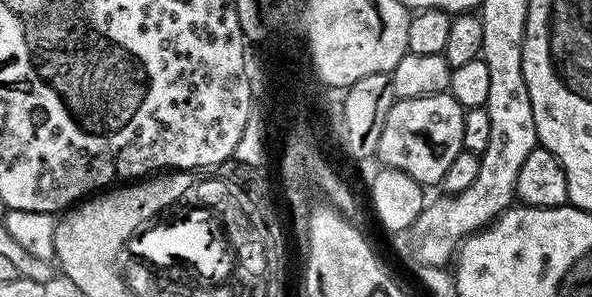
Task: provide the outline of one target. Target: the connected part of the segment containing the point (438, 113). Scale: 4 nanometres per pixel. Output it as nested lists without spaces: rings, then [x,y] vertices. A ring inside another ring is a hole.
[[[448,92],[436,96],[419,96],[409,100],[396,100],[390,114],[386,114],[386,126],[382,126],[382,138],[378,138],[377,161],[385,168],[402,170],[419,184],[439,185],[454,158],[464,151],[462,126],[465,108]]]

